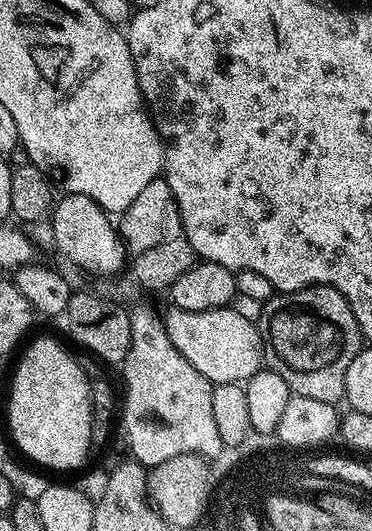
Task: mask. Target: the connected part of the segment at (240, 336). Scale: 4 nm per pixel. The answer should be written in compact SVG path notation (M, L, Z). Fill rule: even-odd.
M231 307L211 309L210 311L182 311L169 308L162 320L166 335L170 335L170 343L178 347L178 351L206 380L213 385L245 382L262 368L262 346L260 331L253 322L242 319Z

